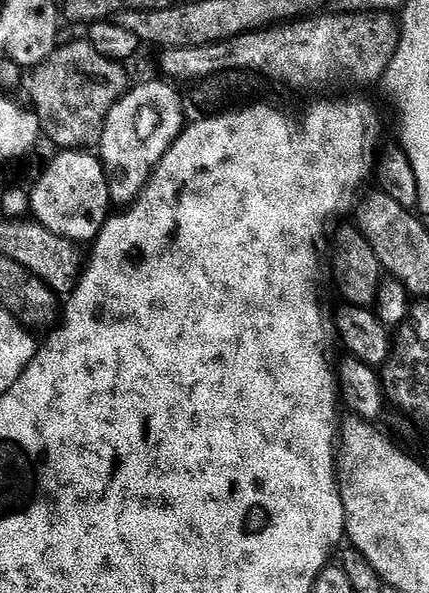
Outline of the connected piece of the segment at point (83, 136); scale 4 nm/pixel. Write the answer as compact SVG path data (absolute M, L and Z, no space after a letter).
M80 41L80 43L67 43L64 42L62 45L55 48L54 53L49 56L41 66L34 68L30 72L31 75L31 96L29 97L30 102L34 103L49 103L49 105L55 105L53 111L65 111L69 109L69 115L71 115L71 109L77 107L77 113L79 113L79 135L77 135L77 145L80 149L91 149L98 144L99 139L103 136L103 126L105 125L107 118L109 117L110 110L113 109L119 101L121 101L124 94L129 90L129 82L127 83L127 67L121 63L114 63L109 57L101 57L101 53L97 53L97 49L93 49L93 45L86 41Z

